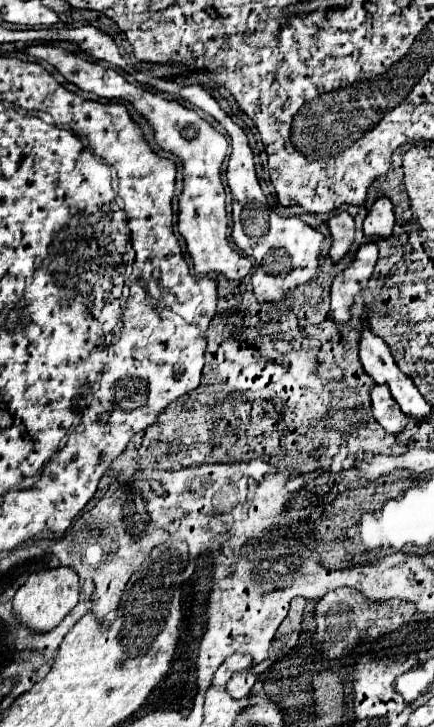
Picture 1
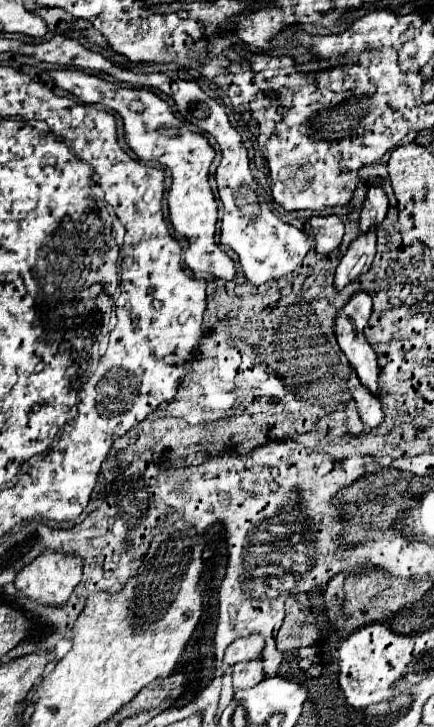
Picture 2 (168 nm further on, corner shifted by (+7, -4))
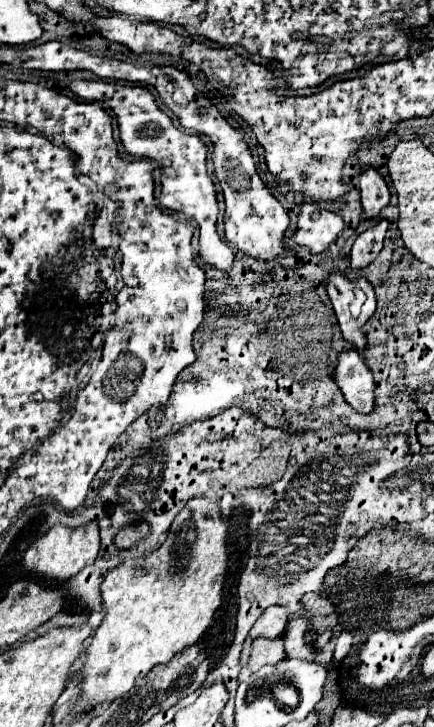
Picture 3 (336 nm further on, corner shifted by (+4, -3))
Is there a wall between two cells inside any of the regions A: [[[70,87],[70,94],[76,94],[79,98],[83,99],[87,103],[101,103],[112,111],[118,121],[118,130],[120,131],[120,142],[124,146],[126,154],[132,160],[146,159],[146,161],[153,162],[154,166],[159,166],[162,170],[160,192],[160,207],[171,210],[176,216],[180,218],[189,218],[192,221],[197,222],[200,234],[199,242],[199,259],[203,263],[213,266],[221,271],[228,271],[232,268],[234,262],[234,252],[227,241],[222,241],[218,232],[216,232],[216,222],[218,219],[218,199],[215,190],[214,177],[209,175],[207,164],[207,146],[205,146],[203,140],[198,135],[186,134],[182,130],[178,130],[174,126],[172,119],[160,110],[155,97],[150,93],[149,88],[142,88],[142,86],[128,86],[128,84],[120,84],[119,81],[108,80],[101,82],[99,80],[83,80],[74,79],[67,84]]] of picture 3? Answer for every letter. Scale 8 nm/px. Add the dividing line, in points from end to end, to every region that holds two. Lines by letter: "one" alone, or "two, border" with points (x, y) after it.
A: one

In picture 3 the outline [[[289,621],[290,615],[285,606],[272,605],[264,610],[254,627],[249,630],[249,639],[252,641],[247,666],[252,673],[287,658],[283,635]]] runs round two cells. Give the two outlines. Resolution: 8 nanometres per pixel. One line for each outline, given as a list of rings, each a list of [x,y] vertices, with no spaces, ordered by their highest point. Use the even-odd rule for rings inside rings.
[[[272,605],[259,616],[254,627],[249,630],[249,639],[276,638],[283,636],[284,630],[289,626],[290,615],[287,608],[282,605]]]
[[[283,636],[255,638],[251,641],[251,651],[247,666],[252,673],[256,673],[262,667],[278,664],[278,662],[286,658]]]

